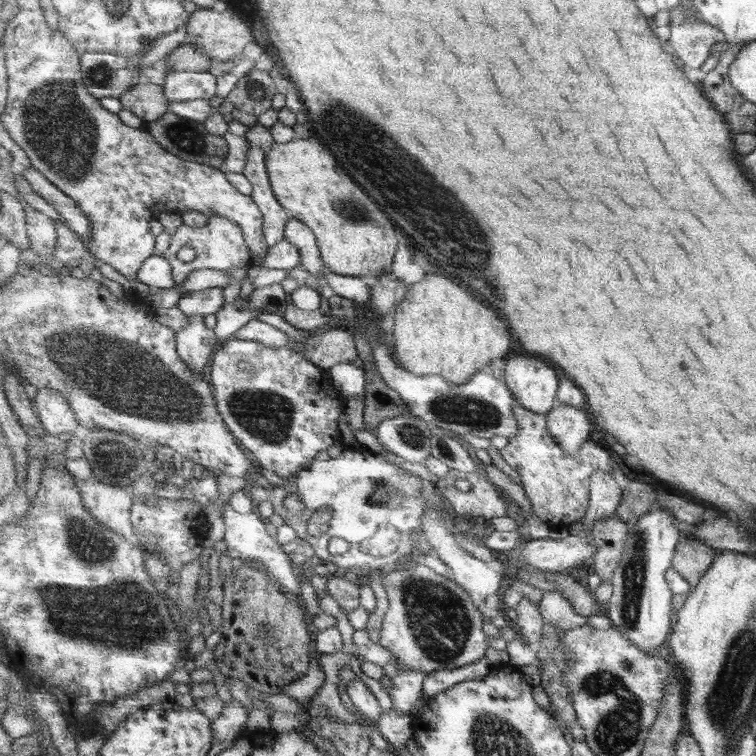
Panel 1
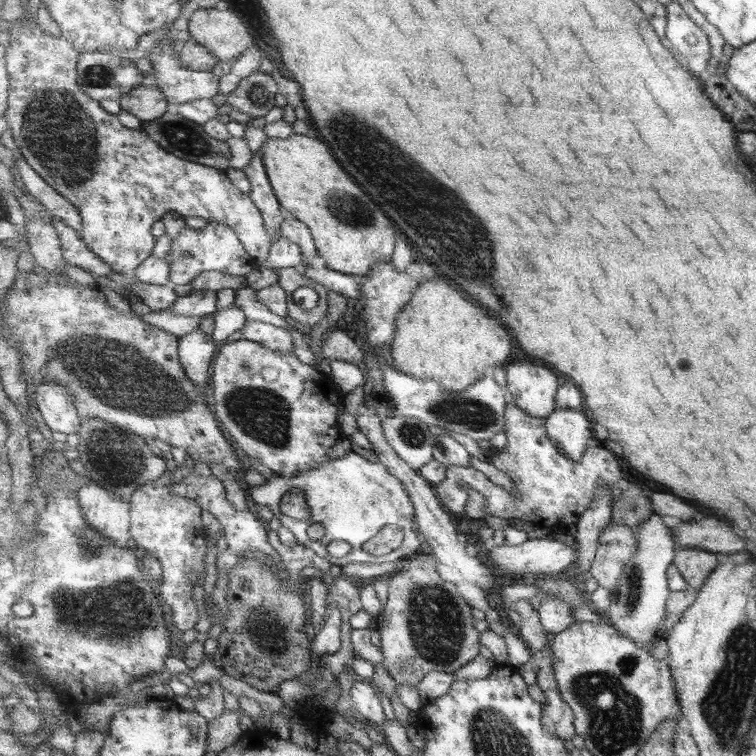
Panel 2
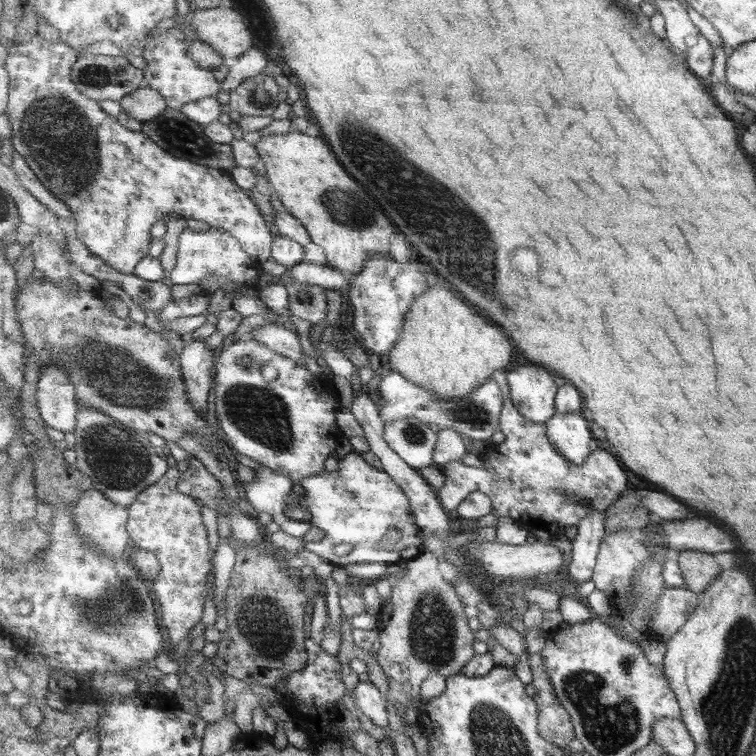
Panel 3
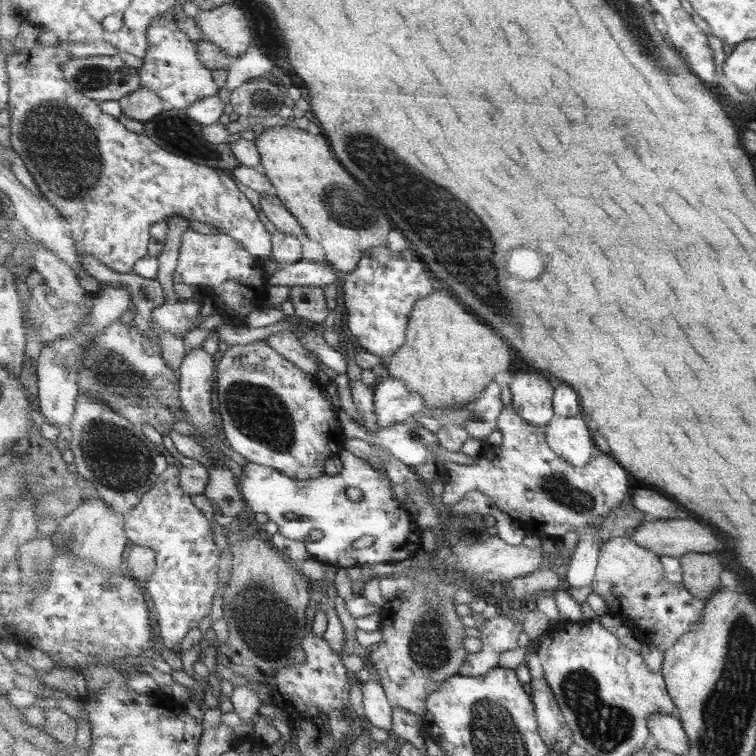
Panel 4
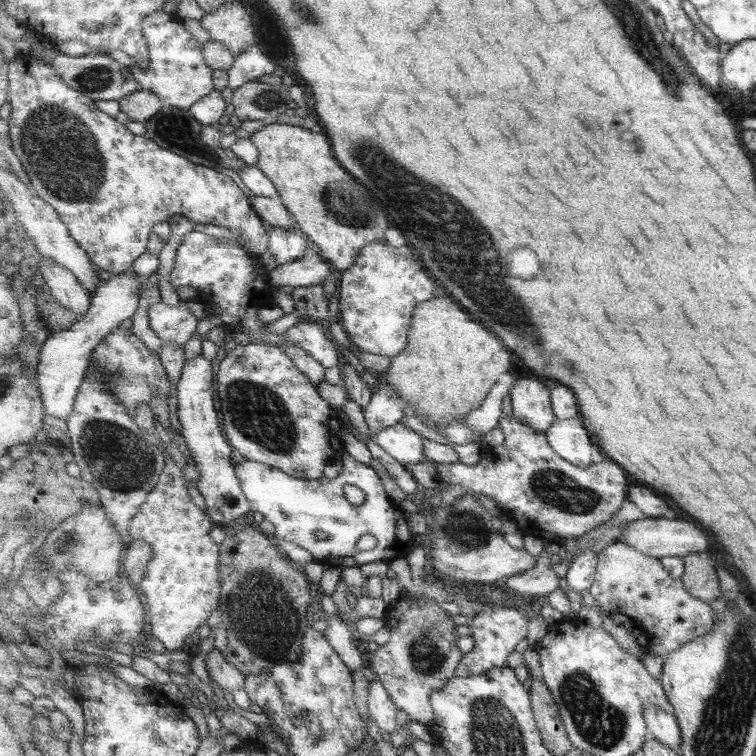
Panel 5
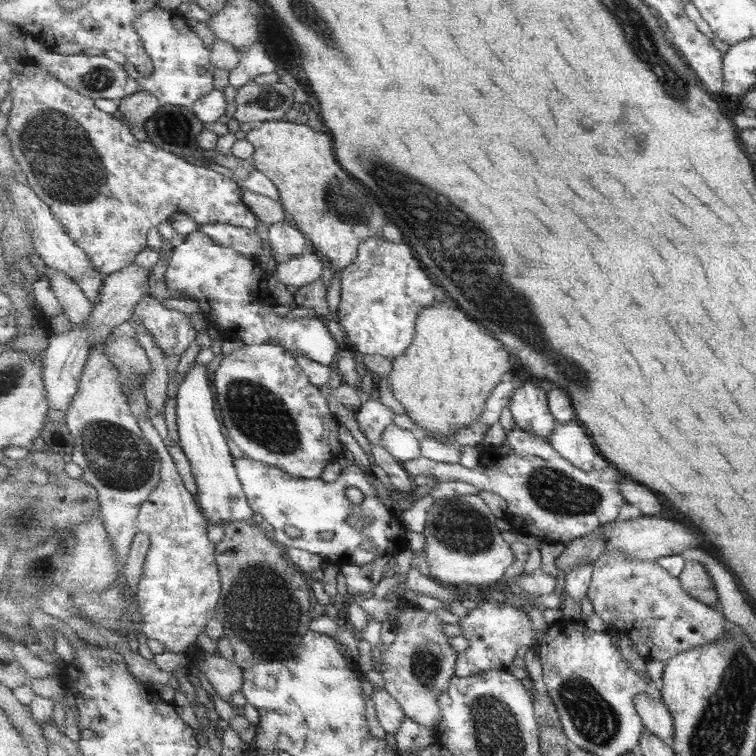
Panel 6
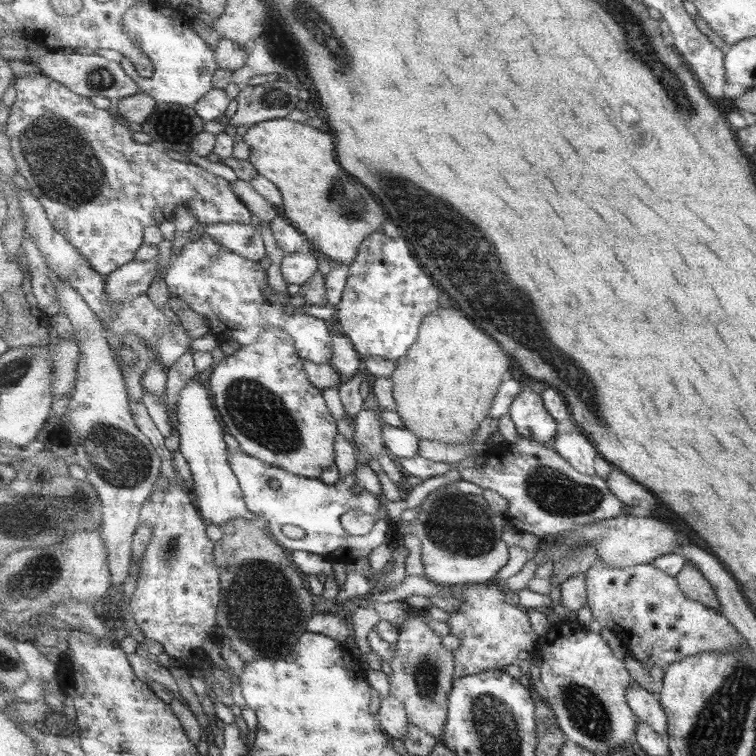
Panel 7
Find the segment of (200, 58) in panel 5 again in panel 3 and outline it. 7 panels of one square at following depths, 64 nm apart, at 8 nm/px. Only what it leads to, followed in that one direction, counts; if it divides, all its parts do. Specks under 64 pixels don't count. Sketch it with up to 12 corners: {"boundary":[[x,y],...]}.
{"boundary":[[176,27],[144,48],[145,85],[173,109],[216,97],[222,82],[191,58]]}

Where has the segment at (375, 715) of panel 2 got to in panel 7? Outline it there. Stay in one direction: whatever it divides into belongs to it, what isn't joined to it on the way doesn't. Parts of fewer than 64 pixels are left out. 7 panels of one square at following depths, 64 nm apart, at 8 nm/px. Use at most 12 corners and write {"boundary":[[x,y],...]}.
{"boundary":[[379,697],[377,714],[392,737],[404,740],[410,722],[405,704]]}

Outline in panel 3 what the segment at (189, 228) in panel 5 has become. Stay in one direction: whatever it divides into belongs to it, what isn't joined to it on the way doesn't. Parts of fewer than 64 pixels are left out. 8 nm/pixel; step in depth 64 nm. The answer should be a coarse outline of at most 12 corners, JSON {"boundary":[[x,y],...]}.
{"boundary":[[167,215],[167,246],[159,260],[165,265],[163,282],[172,286],[178,265],[179,237],[187,229],[183,215]]}

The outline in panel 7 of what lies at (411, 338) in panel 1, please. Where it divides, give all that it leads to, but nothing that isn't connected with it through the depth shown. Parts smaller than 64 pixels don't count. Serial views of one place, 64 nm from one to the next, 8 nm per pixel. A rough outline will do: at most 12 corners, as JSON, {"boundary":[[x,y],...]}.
{"boundary":[[461,310],[391,375],[419,440],[473,443],[513,360]]}

